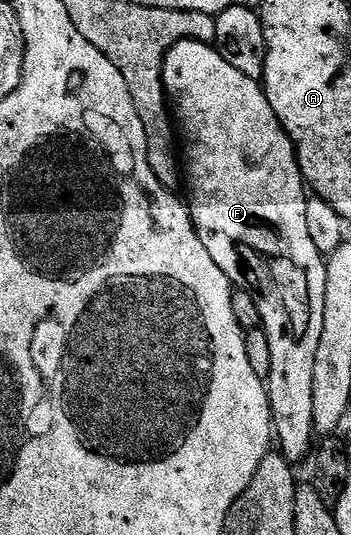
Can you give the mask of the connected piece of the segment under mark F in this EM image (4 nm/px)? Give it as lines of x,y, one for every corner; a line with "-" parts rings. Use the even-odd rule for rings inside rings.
195,39
173,43
162,66
162,80
181,142
183,139
190,146
184,151
184,179
190,182
190,217
204,249
208,249
208,257
216,261
235,288
249,291
260,309
261,327
268,333
268,345
272,348
272,369
264,381
270,398
272,435
277,446
282,446
280,454
292,465
298,465
306,454
306,458
311,454
316,443
312,376
320,333
324,333
326,288
326,259
312,245
308,234
308,191
298,168
298,152
276,117
263,84
228,65
217,47

